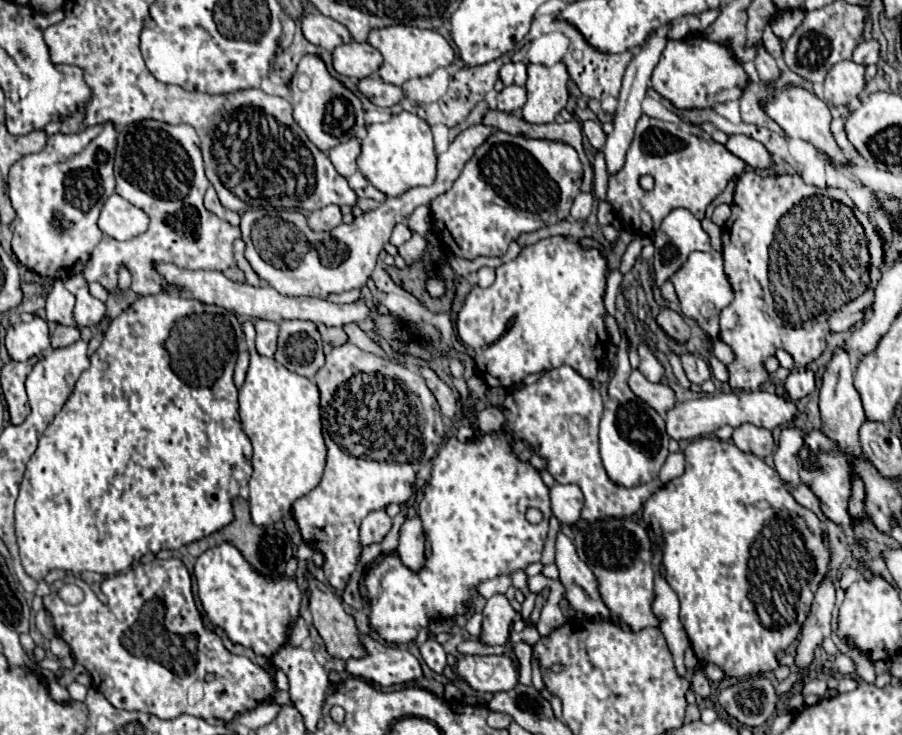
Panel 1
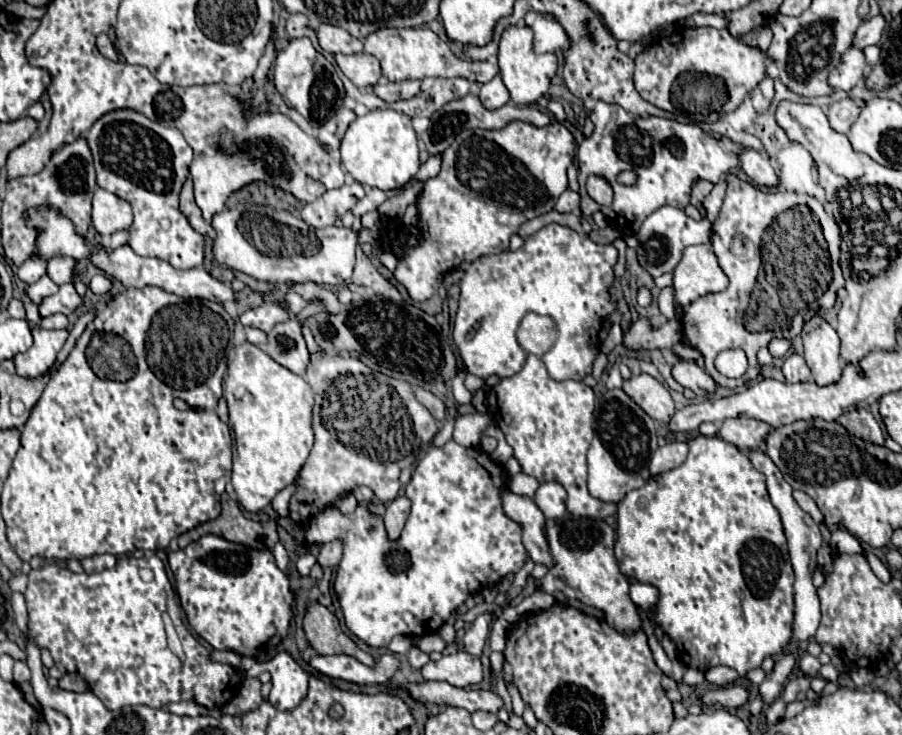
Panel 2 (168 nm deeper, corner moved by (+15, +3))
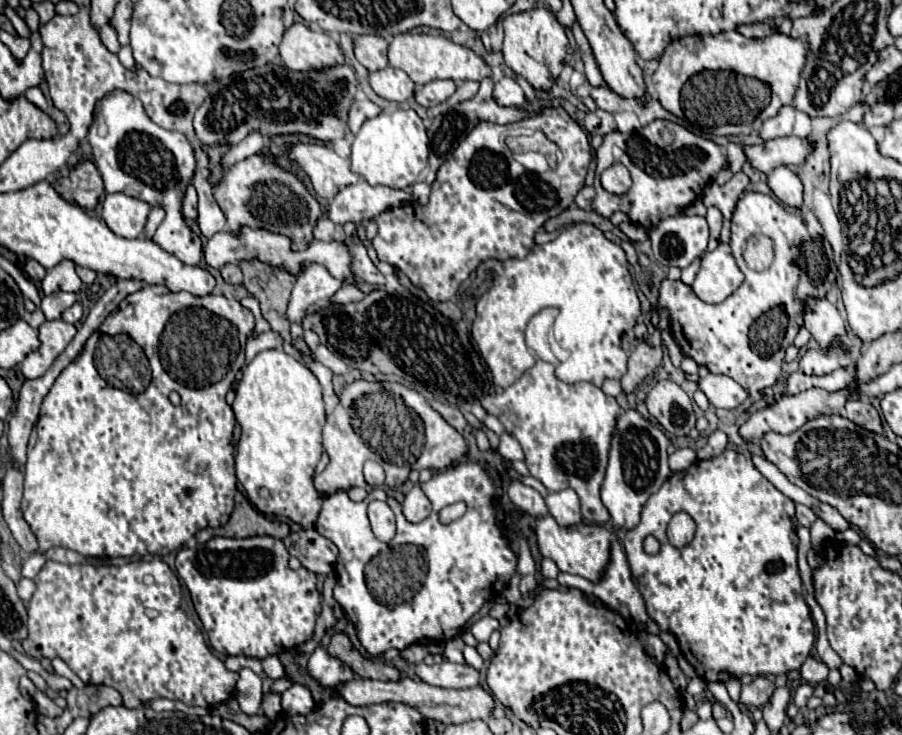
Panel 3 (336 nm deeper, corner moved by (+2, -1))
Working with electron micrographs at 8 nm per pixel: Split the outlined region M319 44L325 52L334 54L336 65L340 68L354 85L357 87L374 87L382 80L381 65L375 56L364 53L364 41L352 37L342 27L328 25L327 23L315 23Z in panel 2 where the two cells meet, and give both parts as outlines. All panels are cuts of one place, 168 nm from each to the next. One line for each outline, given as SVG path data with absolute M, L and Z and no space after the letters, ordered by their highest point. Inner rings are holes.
M315 23L319 44L325 52L330 54L357 54L364 52L364 41L352 37L342 27L328 25L327 23Z
M369 53L334 54L336 65L357 87L374 87L382 80L381 65Z

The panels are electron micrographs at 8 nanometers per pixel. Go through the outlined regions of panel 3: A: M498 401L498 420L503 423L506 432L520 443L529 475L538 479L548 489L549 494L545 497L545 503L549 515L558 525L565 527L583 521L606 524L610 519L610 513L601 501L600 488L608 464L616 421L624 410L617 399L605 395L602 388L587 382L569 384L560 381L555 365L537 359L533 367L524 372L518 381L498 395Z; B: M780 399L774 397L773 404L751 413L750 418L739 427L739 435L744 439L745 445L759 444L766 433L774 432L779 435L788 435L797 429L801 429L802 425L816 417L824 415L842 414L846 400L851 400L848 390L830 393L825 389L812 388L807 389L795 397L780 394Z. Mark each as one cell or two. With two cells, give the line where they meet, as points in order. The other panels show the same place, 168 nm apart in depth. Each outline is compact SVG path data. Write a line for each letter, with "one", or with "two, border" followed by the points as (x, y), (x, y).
A: two, border (549, 492), (566, 487), (571, 488), (577, 495), (580, 512), (584, 520)
B: one

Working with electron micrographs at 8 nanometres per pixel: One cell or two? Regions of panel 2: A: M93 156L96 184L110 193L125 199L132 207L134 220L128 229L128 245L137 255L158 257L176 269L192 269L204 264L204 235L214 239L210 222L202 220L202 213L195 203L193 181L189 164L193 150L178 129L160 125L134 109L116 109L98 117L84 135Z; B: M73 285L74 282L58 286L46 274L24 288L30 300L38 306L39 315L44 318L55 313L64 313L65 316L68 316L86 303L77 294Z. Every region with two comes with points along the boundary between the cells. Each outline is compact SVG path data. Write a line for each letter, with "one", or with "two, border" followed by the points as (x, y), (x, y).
A: two, border (189, 176), (181, 185), (177, 198), (177, 207), (188, 222), (203, 235)
B: two, border (59, 286), (56, 292), (45, 296), (38, 306)

